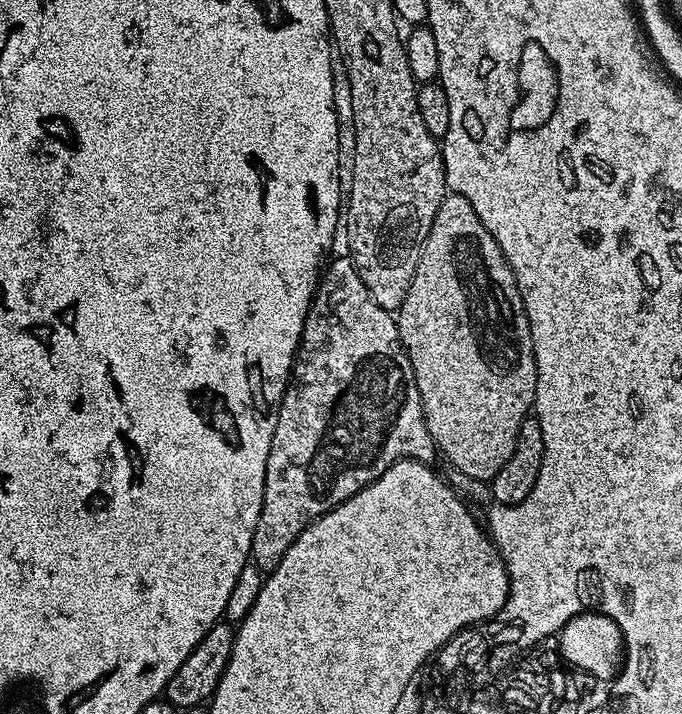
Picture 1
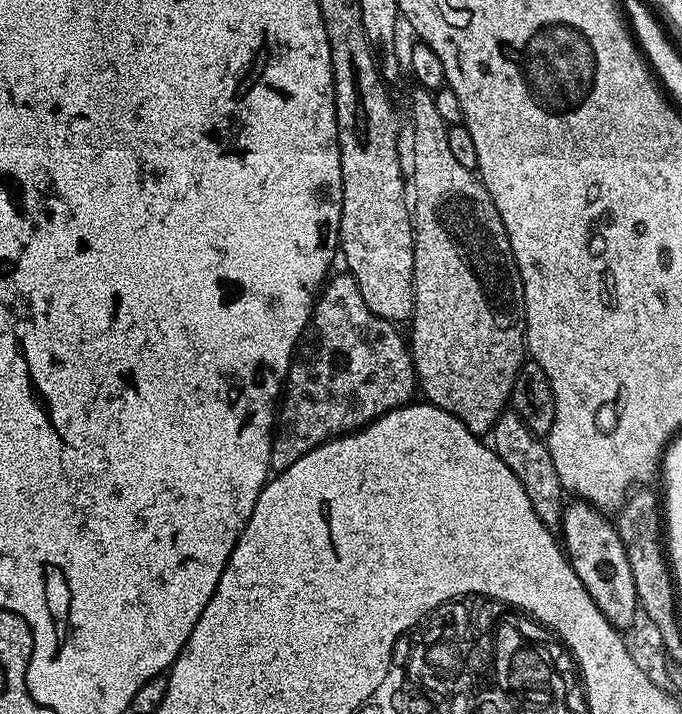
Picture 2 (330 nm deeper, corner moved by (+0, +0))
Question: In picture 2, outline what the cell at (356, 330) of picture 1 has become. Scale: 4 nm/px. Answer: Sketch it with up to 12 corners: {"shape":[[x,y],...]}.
{"shape":[[351,272],[321,287],[282,385],[273,473],[417,395]]}

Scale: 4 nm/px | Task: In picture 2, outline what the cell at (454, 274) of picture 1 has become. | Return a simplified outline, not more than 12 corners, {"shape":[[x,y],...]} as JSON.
{"shape":[[410,92],[412,365],[491,433],[526,362],[522,278],[434,94]]}

